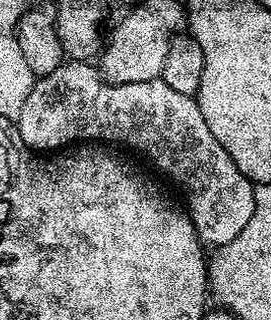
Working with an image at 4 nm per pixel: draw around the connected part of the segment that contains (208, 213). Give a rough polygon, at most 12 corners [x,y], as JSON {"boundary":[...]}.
{"boundary":[[93,62],[35,78],[26,146],[139,151],[180,190],[203,248],[252,219],[255,184],[197,98]]}

